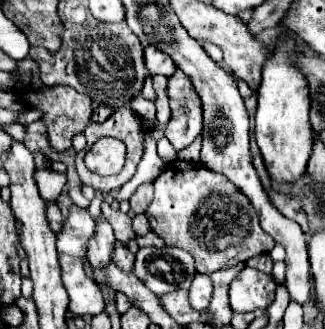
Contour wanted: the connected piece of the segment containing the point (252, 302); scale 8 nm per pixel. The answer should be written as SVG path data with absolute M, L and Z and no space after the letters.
M244 267L230 283L230 309L234 313L264 311L274 301L274 281L270 275Z

